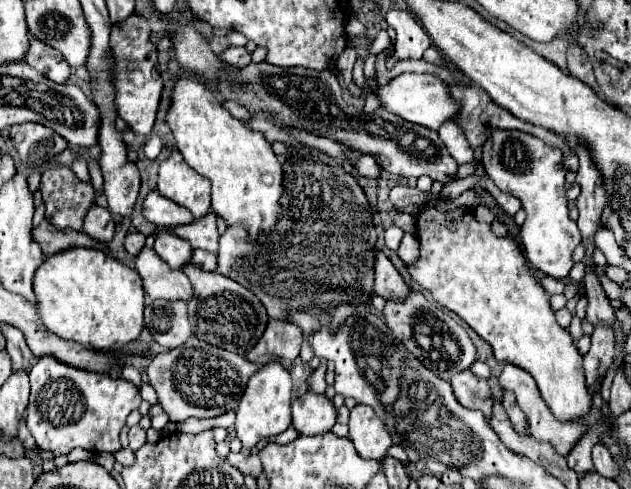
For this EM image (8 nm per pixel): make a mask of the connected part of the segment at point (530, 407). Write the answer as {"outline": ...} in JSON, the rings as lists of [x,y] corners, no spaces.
{"outline":[[[507,364],[503,368],[503,372],[499,374],[499,384],[503,390],[509,390],[515,394],[517,398],[517,404],[519,408],[527,414],[527,420],[529,420],[529,432],[535,440],[545,440],[545,442],[551,442],[555,446],[555,450],[563,456],[569,454],[569,450],[575,446],[575,442],[583,436],[583,432],[587,430],[587,424],[585,422],[559,422],[555,420],[555,416],[551,414],[551,410],[547,408],[545,400],[541,398],[539,390],[537,390],[537,384],[535,380],[529,376],[529,372],[517,368],[515,364]]]}

